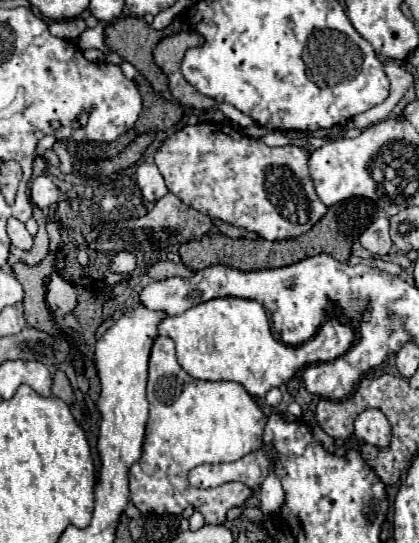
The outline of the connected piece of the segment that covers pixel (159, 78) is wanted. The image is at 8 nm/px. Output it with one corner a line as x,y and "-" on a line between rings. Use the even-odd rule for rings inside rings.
126,16
106,26
104,30
106,46
116,52
122,60
134,64
156,92
168,88
168,78
154,62
154,46
160,42
158,30
148,26
142,18

